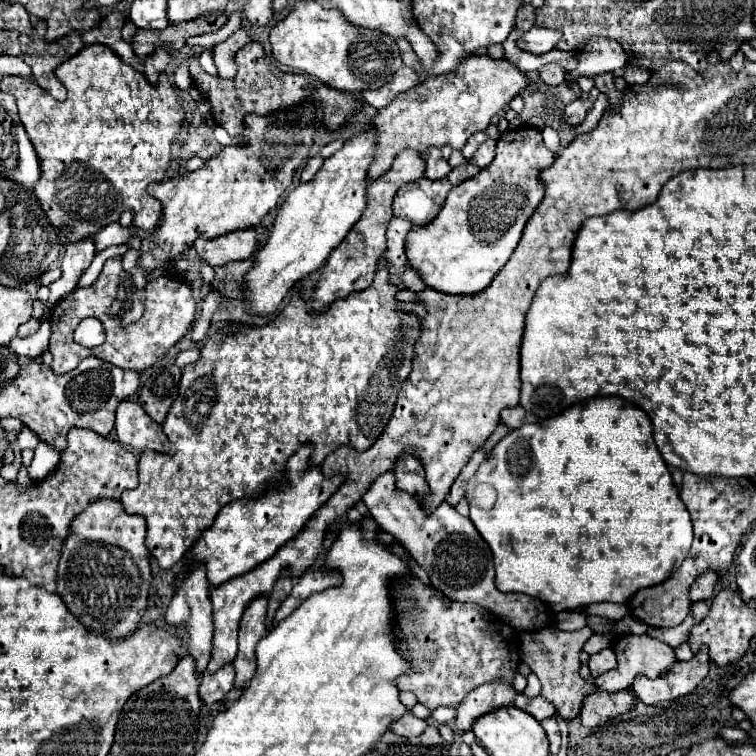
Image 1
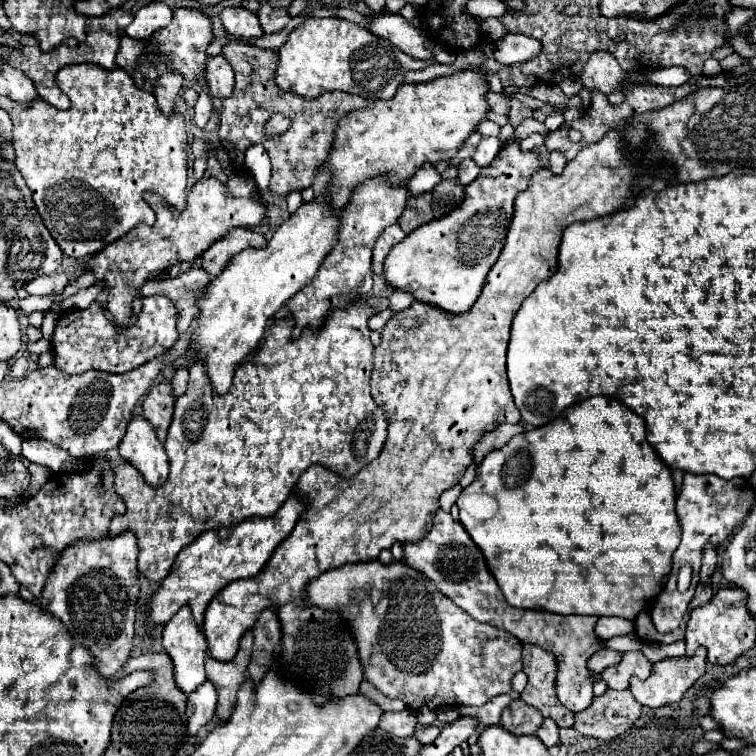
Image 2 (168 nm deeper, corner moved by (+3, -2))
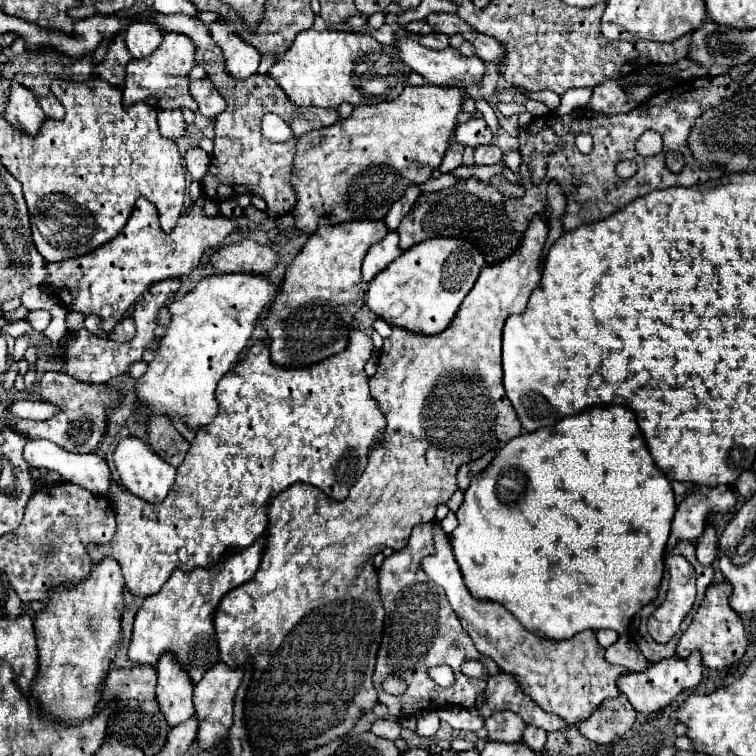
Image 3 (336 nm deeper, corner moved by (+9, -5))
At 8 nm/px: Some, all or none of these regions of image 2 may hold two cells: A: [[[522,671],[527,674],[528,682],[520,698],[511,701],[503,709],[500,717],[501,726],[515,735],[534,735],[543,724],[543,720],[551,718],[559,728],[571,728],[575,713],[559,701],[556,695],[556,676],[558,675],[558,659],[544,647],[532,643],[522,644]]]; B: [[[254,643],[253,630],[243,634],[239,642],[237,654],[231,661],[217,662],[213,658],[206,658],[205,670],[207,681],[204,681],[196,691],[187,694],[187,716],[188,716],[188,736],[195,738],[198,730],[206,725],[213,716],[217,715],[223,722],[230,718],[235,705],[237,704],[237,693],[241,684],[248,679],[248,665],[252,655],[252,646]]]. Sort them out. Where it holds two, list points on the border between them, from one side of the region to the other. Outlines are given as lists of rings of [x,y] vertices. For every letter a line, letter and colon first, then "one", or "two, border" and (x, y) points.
A: two, border (519, 698), (534, 706), (546, 717)
B: two, border (208, 680), (216, 689), (216, 714)

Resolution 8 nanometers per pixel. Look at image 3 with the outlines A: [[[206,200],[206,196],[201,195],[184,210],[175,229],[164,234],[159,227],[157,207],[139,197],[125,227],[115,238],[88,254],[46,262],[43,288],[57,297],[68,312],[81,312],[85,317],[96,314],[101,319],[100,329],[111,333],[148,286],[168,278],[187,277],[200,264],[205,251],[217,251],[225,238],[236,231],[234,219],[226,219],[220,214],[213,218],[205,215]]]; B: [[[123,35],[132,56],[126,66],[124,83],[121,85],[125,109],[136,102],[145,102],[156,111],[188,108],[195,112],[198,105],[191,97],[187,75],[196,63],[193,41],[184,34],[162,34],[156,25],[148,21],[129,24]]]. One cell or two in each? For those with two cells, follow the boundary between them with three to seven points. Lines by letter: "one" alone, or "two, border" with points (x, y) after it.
A: one
B: two, border (164, 34), (160, 44), (151, 53), (142, 58), (132, 59)

